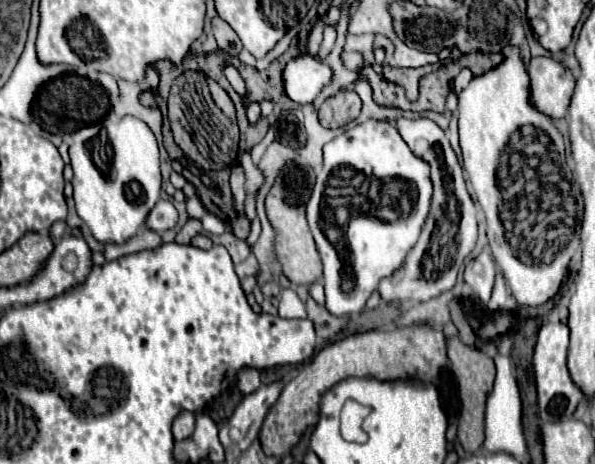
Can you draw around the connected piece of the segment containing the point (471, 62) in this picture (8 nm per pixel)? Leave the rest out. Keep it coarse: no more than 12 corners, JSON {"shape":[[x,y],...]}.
{"shape":[[469,53],[457,59],[457,73],[467,67],[473,77],[503,63],[501,53]]}

